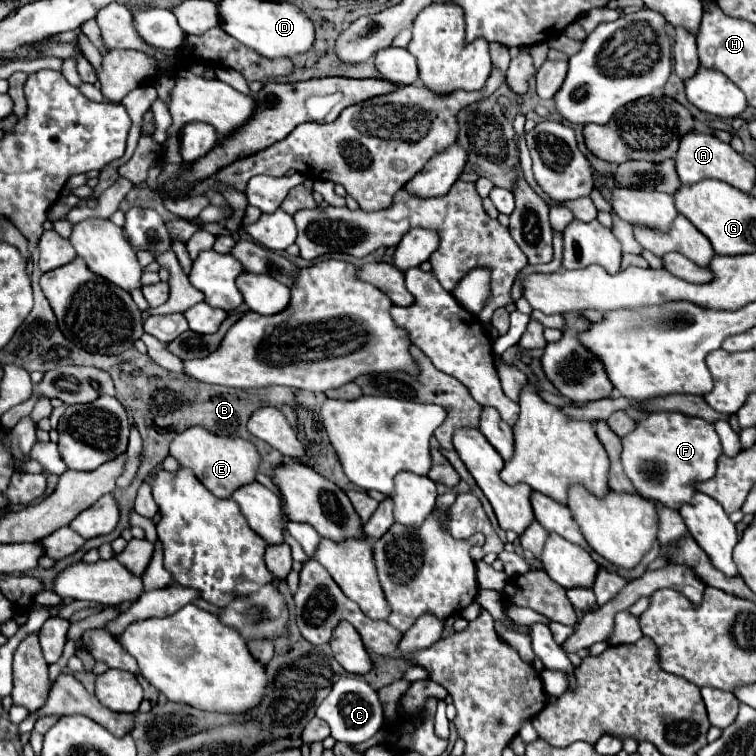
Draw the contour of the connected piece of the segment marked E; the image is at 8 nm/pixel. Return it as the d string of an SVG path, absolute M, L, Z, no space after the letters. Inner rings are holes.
M189 427L179 433L171 441L169 455L177 459L179 467L189 467L195 477L215 495L215 497L231 497L237 487L255 481L255 473L259 467L259 453L253 443L239 437L217 437L203 427Z

